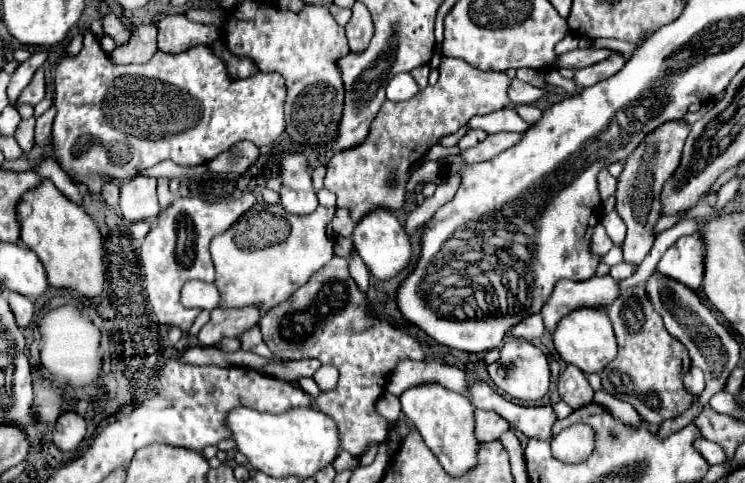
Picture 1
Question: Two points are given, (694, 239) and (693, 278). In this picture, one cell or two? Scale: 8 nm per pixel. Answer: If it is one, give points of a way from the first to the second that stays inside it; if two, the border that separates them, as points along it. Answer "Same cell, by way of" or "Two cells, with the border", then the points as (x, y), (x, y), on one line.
Same cell, by way of (686, 258)

